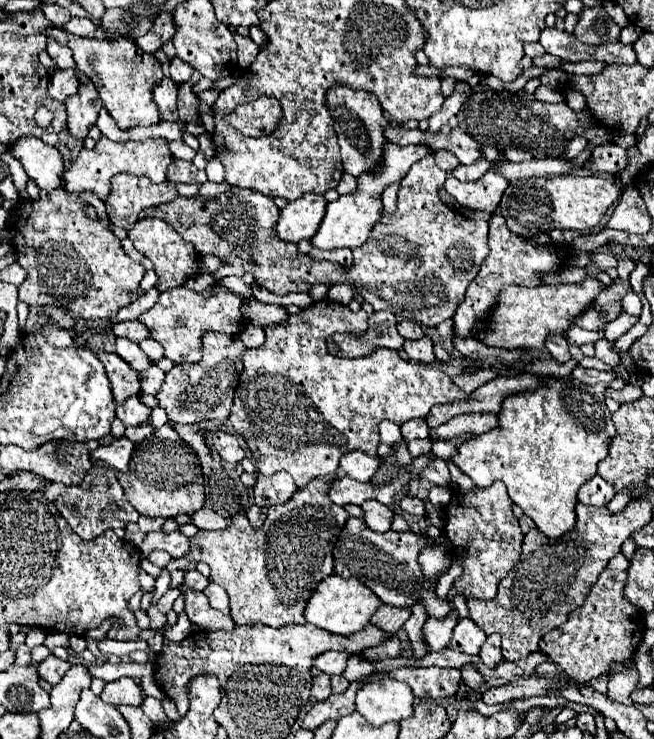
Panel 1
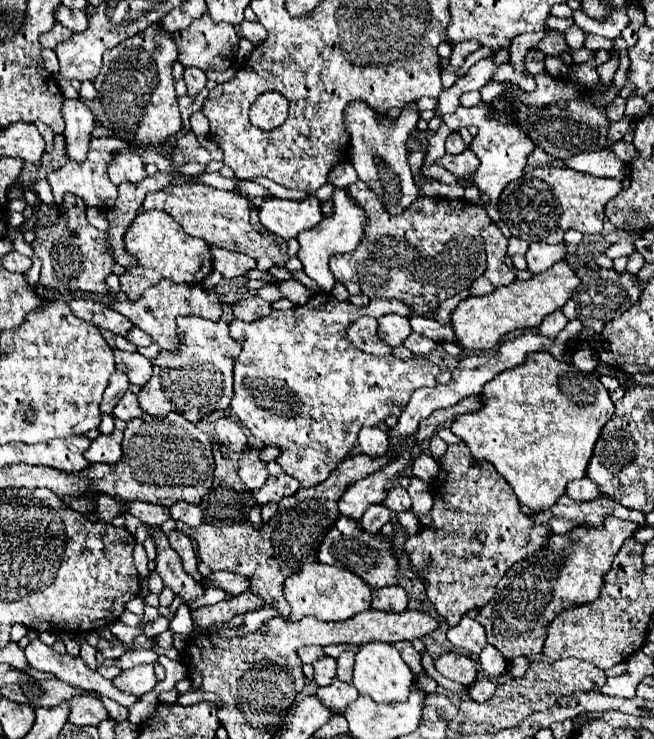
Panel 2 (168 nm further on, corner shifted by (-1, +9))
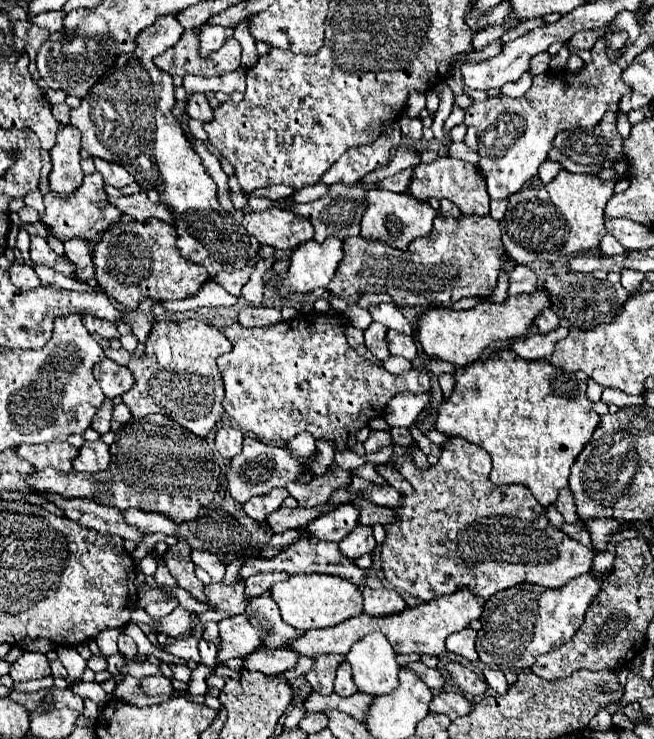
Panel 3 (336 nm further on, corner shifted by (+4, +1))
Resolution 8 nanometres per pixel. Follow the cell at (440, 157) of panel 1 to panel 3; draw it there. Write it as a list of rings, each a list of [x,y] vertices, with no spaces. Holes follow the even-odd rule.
[[[451,142],[447,154],[449,154],[451,158],[459,158],[459,160],[463,160],[463,162],[471,162],[471,164],[477,164],[477,162],[479,162],[477,152],[469,150],[469,148],[465,146],[465,142]]]

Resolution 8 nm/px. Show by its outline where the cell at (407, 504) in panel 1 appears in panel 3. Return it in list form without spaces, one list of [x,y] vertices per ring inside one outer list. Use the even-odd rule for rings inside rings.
[[[363,498],[355,500],[353,504],[361,508],[361,516],[359,516],[361,524],[367,524],[367,526],[383,524],[385,526],[385,524],[391,524],[391,520],[395,520],[395,510],[393,508],[377,506],[377,504],[371,504],[371,502],[363,502]]]

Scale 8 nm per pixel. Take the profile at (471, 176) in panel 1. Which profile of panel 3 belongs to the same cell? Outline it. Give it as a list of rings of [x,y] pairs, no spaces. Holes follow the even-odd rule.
[[[437,158],[431,164],[419,164],[413,168],[413,182],[409,184],[407,194],[411,194],[417,200],[427,198],[447,198],[459,206],[463,214],[487,214],[489,212],[489,194],[485,186],[485,178],[477,172],[475,164],[467,164],[455,158]]]

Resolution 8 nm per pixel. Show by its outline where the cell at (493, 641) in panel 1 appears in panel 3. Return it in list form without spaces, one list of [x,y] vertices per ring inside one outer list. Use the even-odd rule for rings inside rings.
[[[485,668],[485,670],[483,670],[483,676],[485,676],[485,680],[487,680],[489,688],[493,688],[499,696],[507,692],[507,688],[509,688],[509,686],[507,686],[507,680],[505,680],[505,676],[503,676],[503,672],[501,672],[501,670]]]

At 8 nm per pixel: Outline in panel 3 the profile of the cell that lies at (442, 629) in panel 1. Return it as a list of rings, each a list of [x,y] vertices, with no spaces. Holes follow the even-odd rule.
[[[449,438],[443,446],[439,462],[427,470],[419,470],[403,450],[403,446],[393,446],[393,462],[397,470],[411,482],[415,492],[411,496],[401,496],[401,506],[397,508],[399,520],[385,526],[387,538],[381,548],[381,562],[385,578],[393,588],[401,588],[423,602],[447,596],[459,588],[467,588],[481,600],[487,600],[495,592],[511,588],[519,582],[535,582],[545,588],[559,588],[571,578],[591,570],[595,552],[587,550],[583,544],[567,538],[559,528],[551,526],[545,516],[545,508],[535,502],[531,490],[521,484],[491,484],[491,460],[483,448],[473,446],[463,438]]]

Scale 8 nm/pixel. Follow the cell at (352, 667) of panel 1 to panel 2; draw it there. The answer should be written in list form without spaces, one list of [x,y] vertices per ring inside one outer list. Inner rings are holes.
[[[342,652],[338,656],[338,678],[346,684],[352,684],[352,668],[354,668],[354,652]]]

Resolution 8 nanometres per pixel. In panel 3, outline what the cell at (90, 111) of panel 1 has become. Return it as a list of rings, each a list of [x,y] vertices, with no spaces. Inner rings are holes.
[[[61,124],[57,132],[55,148],[51,148],[53,170],[49,174],[51,190],[59,194],[71,194],[79,188],[83,180],[83,170],[79,166],[81,156],[81,132],[73,124]]]

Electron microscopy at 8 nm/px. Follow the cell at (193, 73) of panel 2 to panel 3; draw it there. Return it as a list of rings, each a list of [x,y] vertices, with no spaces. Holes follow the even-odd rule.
[[[191,94],[187,100],[187,114],[191,118],[197,118],[201,122],[209,122],[213,118],[213,110],[207,104],[207,96],[205,94]]]

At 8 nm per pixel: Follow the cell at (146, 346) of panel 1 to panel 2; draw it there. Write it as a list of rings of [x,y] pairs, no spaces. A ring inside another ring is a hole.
[[[136,326],[126,334],[126,340],[132,342],[134,346],[150,346],[152,344],[152,338],[146,332],[142,332],[140,328],[136,328]]]

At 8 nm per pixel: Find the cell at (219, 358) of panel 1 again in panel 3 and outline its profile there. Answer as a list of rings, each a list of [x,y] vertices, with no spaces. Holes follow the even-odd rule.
[[[163,320],[155,322],[151,336],[145,344],[143,358],[133,358],[129,370],[135,376],[135,384],[125,392],[123,404],[129,406],[135,418],[145,418],[151,414],[163,414],[199,438],[221,420],[223,412],[223,380],[219,376],[217,358],[231,352],[231,344],[221,330],[209,326],[201,320]]]

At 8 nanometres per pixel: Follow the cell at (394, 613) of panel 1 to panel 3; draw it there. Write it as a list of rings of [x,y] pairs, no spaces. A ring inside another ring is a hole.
[[[363,588],[363,602],[365,602],[365,612],[371,616],[389,616],[389,614],[399,614],[407,606],[395,590],[373,590],[373,588]]]

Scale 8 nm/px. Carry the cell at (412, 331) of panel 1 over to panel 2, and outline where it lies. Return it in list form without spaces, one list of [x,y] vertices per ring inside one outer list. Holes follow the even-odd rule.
[[[386,314],[378,318],[378,336],[382,338],[384,344],[396,348],[402,344],[402,340],[406,336],[410,336],[412,328],[408,324],[406,316],[398,316],[398,314]]]

